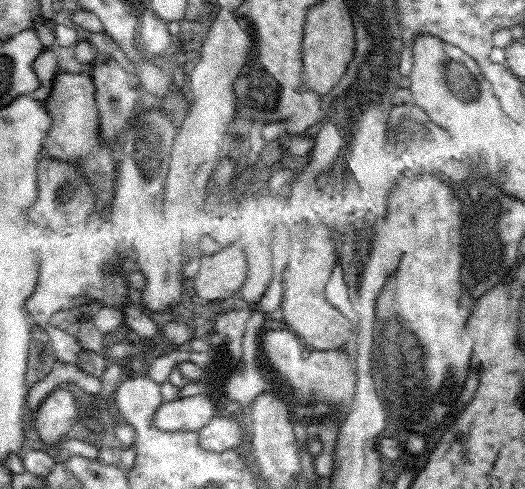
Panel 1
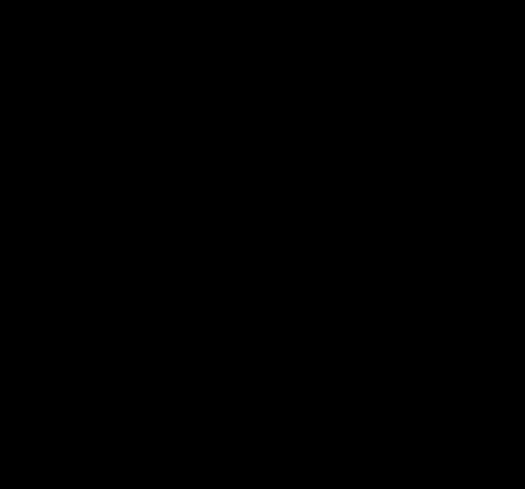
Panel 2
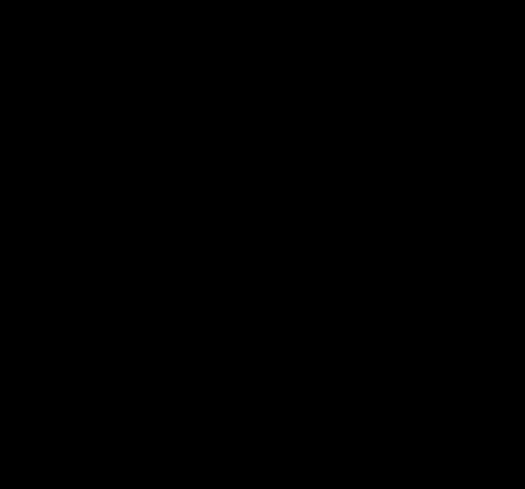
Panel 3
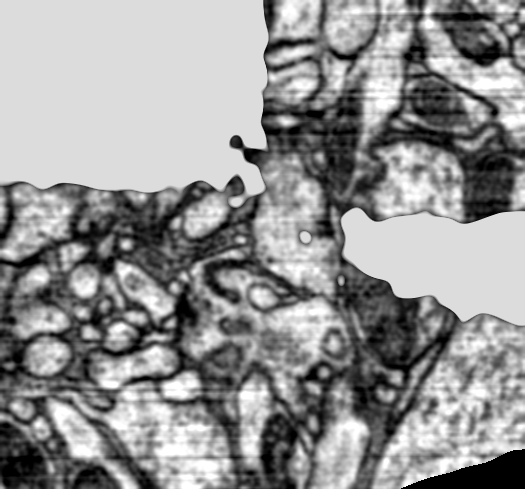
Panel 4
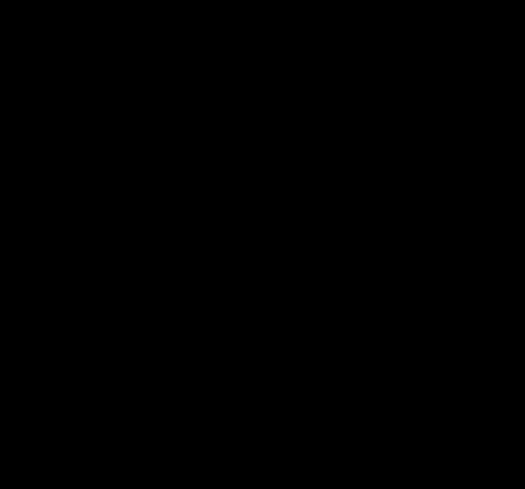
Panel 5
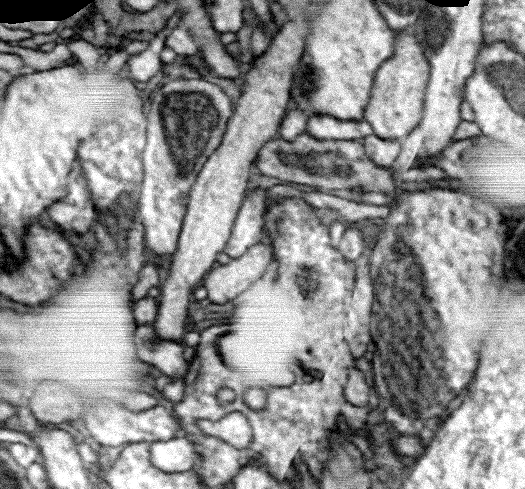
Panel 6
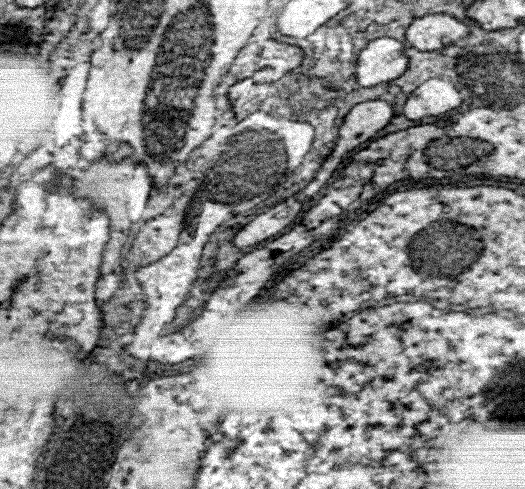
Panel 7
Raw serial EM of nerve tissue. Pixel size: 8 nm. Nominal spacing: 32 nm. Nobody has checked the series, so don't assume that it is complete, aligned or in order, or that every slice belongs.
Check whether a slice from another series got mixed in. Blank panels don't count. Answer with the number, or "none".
7

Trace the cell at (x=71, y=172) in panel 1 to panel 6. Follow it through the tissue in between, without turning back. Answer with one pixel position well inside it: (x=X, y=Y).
(x=77, y=212)

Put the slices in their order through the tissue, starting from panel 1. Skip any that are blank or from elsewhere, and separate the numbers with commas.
1, 4, 6

